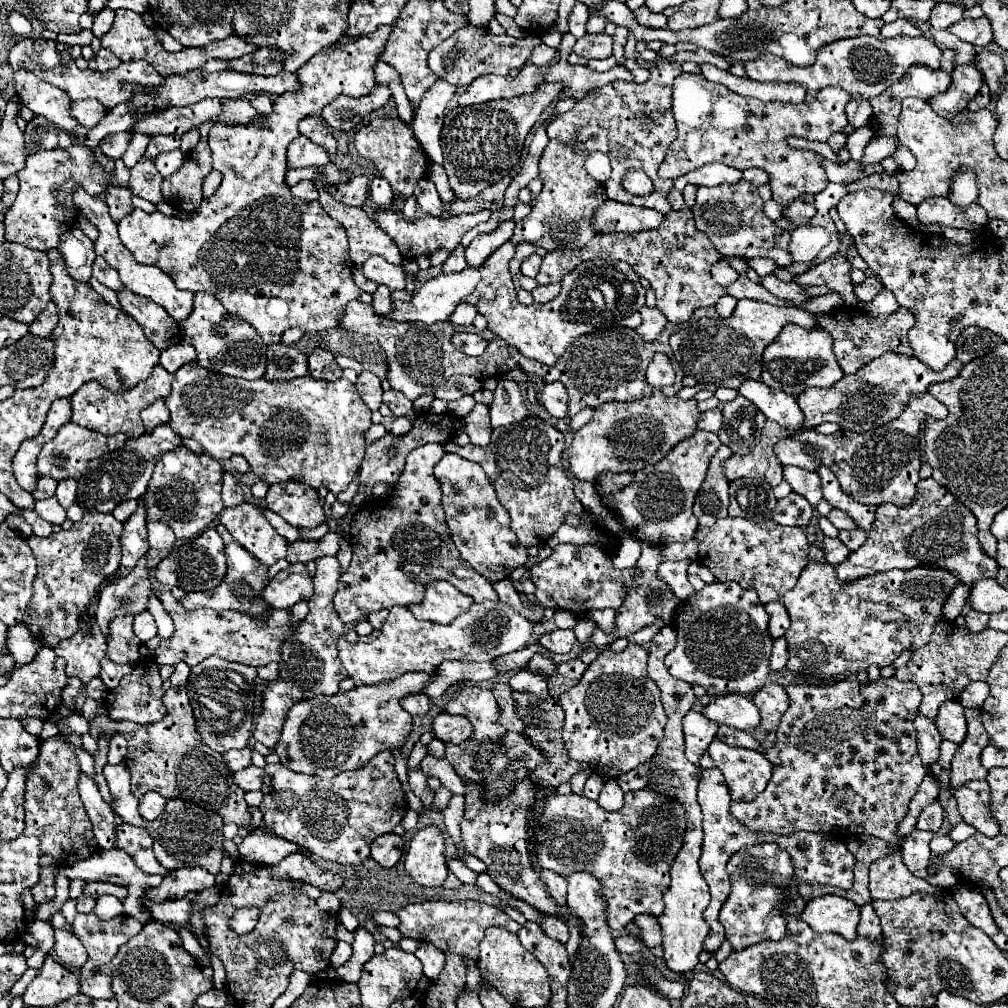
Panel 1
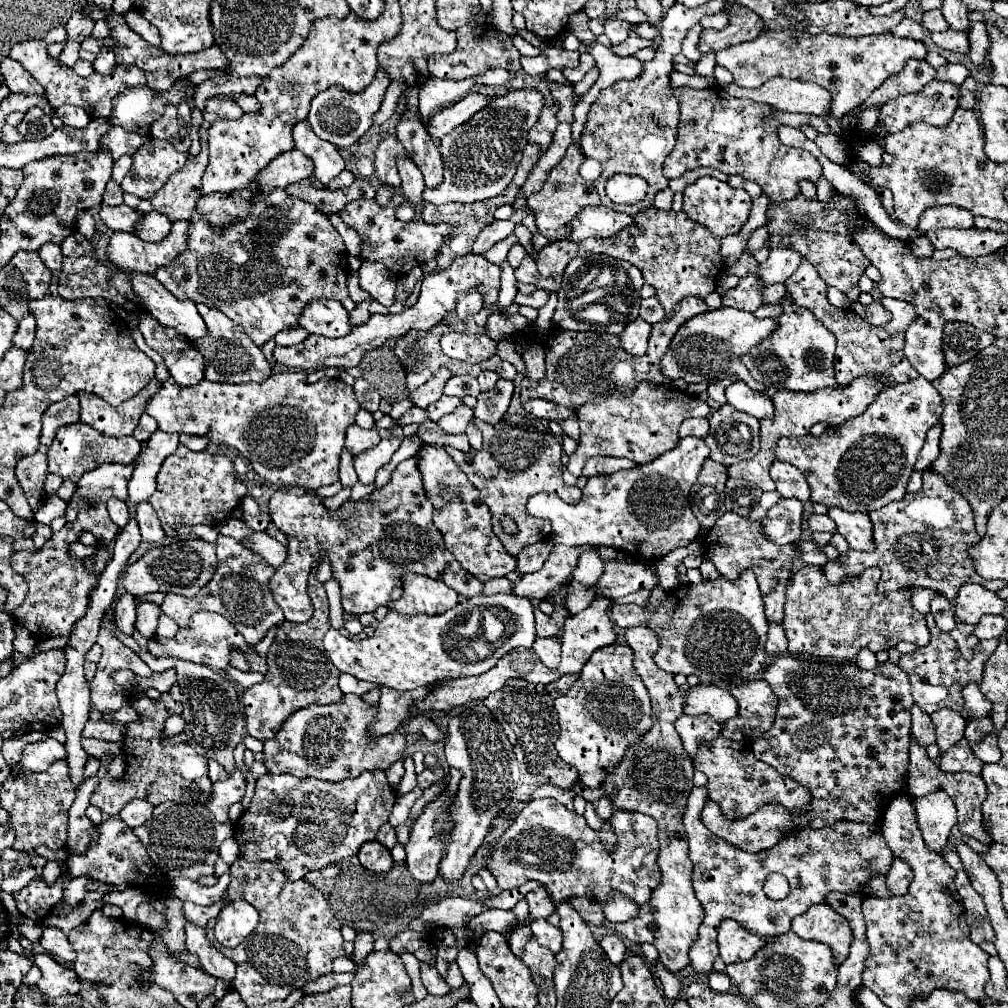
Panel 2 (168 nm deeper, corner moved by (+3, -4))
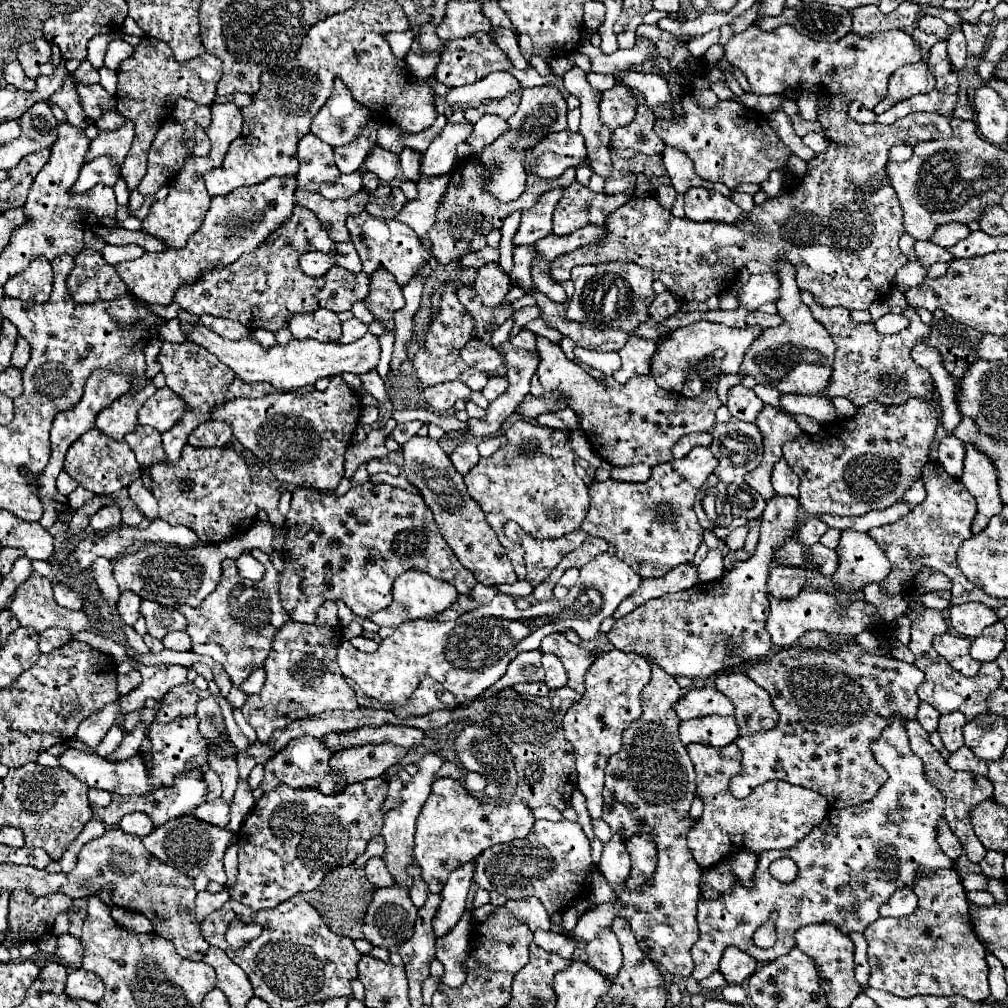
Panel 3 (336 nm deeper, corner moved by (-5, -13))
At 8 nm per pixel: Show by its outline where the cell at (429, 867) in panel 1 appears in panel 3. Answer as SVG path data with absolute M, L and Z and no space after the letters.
M438 778L432 784L432 792L424 802L416 822L416 846L414 858L422 868L422 878L430 886L432 894L440 894L448 874L458 866L472 862L480 852L494 844L508 844L516 838L526 838L536 818L524 804L488 804L482 798L470 794L460 780Z

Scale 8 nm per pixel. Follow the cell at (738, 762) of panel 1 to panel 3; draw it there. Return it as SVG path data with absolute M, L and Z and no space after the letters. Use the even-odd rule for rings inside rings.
M688 744L686 750L696 772L696 796L704 802L700 820L688 832L688 848L700 868L710 868L740 848L764 852L796 846L796 842L800 842L816 822L822 822L828 812L828 802L822 794L788 782L766 782L756 786L748 798L734 798L728 790L728 780L740 772L742 752L736 744L728 744L724 748ZM770 784L780 786L776 786L774 796L768 794Z

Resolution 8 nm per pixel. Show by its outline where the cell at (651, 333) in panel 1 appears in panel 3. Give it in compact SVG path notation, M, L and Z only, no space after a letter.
M642 338L628 340L626 346L618 352L622 358L622 366L612 374L612 378L618 384L626 384L632 376L650 374L648 358L654 354L654 350L656 350L654 342L644 342Z

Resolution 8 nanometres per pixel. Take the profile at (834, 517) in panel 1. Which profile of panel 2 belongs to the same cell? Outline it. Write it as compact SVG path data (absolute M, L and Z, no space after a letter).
M812 515L808 519L808 527L812 531L830 531L830 533L836 531L836 523L828 515Z

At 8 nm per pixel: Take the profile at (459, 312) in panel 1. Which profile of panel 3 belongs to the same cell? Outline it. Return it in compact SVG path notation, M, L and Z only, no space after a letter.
M488 262L482 268L478 268L474 290L480 294L484 306L498 306L506 298L510 286L510 276L504 270L500 270L500 264Z

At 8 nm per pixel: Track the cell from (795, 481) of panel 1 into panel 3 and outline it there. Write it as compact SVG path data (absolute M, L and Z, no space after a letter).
M780 458L780 462L776 462L776 466L772 470L772 486L774 486L774 492L780 494L780 496L794 496L794 498L798 498L800 480L790 470L790 466L788 466L788 462L784 458Z

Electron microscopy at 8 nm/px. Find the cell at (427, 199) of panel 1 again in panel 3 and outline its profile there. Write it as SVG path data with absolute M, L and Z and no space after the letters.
M404 148L400 154L400 168L408 180L416 182L420 178L420 156L418 156L418 152L412 148Z

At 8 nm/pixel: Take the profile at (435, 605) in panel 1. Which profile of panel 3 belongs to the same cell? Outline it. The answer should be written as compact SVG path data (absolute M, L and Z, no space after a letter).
M406 570L392 584L392 604L380 612L370 614L368 618L372 622L376 622L378 626L392 626L392 628L396 628L402 622L410 622L410 620L418 620L418 618L430 620L436 614L444 612L456 600L456 596L458 596L458 592L452 584L442 582L422 570Z

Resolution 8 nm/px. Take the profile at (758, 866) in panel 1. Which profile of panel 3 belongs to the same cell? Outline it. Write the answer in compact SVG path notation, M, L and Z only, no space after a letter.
M730 946L722 954L718 970L720 970L720 974L724 974L728 984L742 984L756 970L756 962L742 950L736 950L734 946Z

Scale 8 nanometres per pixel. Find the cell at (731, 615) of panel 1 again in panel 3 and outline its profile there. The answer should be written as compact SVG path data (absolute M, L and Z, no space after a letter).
M774 496L766 500L760 542L750 560L736 562L734 568L716 582L696 584L694 588L648 600L614 622L612 630L606 634L608 642L622 652L652 658L652 662L670 676L688 676L692 680L710 678L728 668L746 670L746 664L764 658L772 648L770 634L766 632L766 580L772 564L772 550L796 534L798 508L800 504L792 496Z

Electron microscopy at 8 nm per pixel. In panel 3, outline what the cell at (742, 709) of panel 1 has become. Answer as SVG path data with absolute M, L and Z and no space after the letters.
M694 688L688 690L676 704L674 712L678 714L680 720L692 720L708 714L734 714L732 702L724 698L716 688Z

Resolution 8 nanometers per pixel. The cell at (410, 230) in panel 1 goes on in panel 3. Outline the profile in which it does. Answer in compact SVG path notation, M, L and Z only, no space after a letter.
M362 212L356 218L348 218L348 232L360 256L362 270L366 274L372 274L378 268L386 268L390 274L394 274L400 286L404 286L416 274L416 270L430 258L428 248L416 238L416 234L408 226L400 224L398 220L376 218L376 216L370 216L368 212Z

